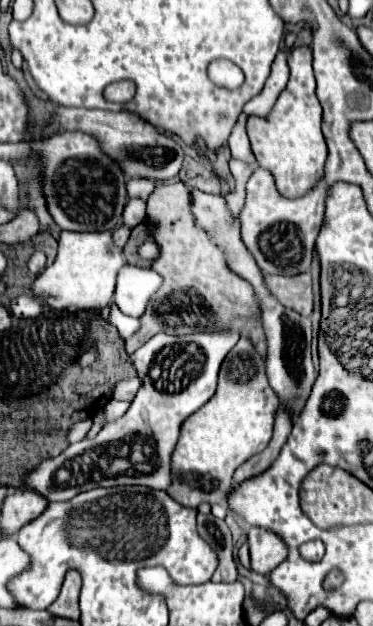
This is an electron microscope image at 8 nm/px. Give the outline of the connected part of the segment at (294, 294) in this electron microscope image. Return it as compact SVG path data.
M308 272L284 278L284 276L266 276L266 284L270 284L270 292L282 300L288 308L296 310L302 316L312 316L314 294L312 294L312 278Z

